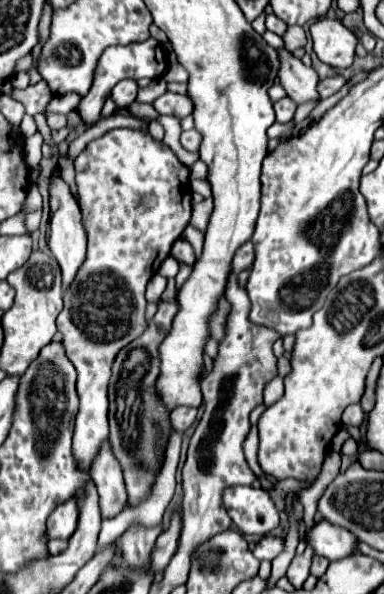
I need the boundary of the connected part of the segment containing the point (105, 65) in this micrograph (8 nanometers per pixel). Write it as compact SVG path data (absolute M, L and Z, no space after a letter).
M147 38L145 42L137 42L137 44L127 44L127 46L111 46L107 48L99 62L97 62L97 68L95 68L95 78L93 78L93 86L89 90L89 94L81 100L79 104L79 114L81 118L87 122L87 124L93 124L101 118L101 108L105 104L105 100L109 98L111 94L111 88L121 82L121 80L139 80L139 78L161 78L167 70L167 60L165 60L165 54L163 54L163 46L155 40L155 38Z

